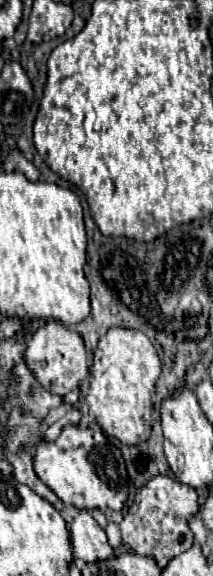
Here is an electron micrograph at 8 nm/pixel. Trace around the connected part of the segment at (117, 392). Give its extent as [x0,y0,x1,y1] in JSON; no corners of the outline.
[85,328,161,444]

